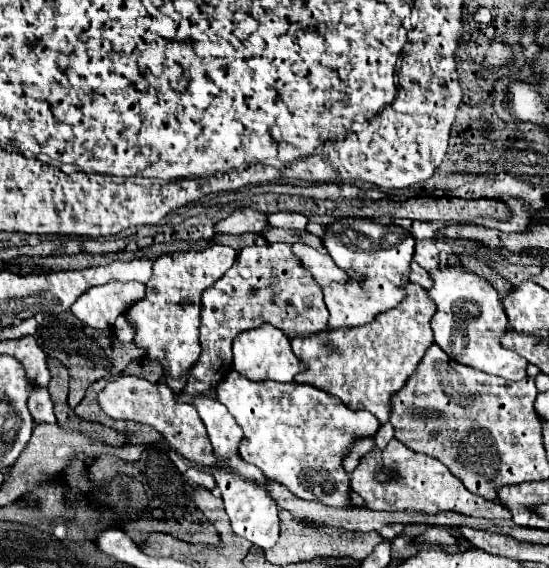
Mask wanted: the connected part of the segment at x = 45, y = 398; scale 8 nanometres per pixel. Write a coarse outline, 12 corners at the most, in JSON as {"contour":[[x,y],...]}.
{"contour":[[33,387],[29,411],[39,423],[53,423],[47,387]]}

